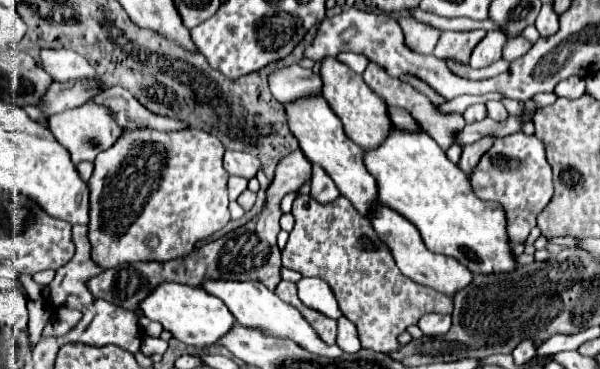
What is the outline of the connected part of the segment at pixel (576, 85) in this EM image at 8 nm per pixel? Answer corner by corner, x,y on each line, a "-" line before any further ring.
568,77
564,81
560,81
554,89
556,97
566,97
566,99
578,99
584,95
584,79
582,77

